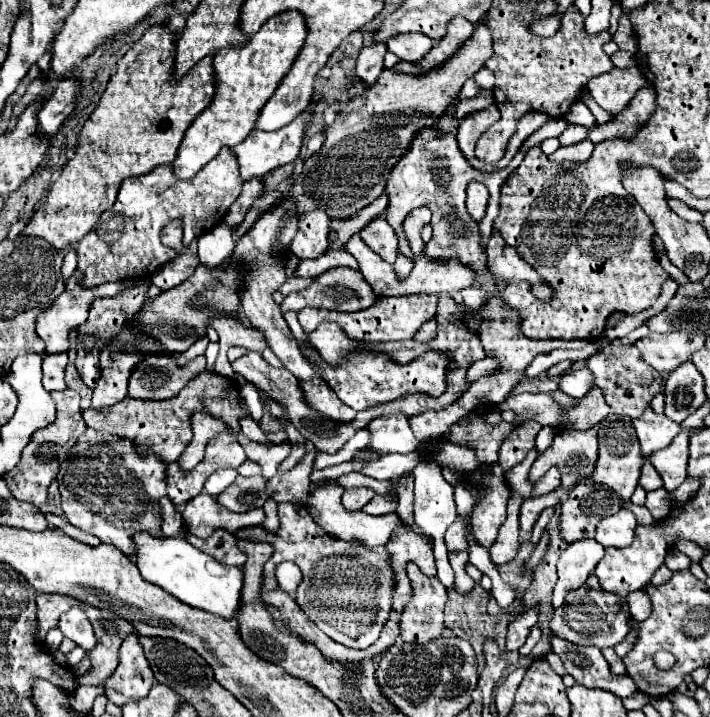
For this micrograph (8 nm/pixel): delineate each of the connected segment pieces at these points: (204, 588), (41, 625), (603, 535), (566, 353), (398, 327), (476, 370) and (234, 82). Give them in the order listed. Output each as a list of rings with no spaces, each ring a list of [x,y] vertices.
[[[148,532],[132,534],[136,548],[136,566],[144,580],[160,586],[180,602],[212,612],[222,618],[234,618],[240,606],[242,570],[238,566],[226,566],[216,562],[212,556],[200,552],[184,538],[164,538],[152,536]]]
[[[38,594],[36,596],[36,606],[38,606],[38,628],[36,628],[36,640],[40,642],[50,628],[58,626],[60,614],[70,610],[72,606],[78,606],[74,598],[68,596],[58,596],[58,594]]]
[[[622,508],[618,514],[604,518],[600,526],[596,526],[596,542],[600,542],[604,548],[624,548],[632,544],[636,528],[636,518],[630,510]]]
[[[590,344],[590,346],[586,346],[586,348],[582,348],[582,350],[552,350],[552,352],[548,352],[548,354],[540,354],[540,356],[536,356],[534,358],[534,362],[528,366],[528,370],[526,370],[526,374],[528,374],[528,378],[536,378],[536,376],[540,376],[540,374],[544,374],[550,366],[554,366],[554,364],[558,364],[558,362],[562,362],[562,360],[584,360],[584,358],[588,358],[592,352],[596,352],[596,348]]]
[[[410,294],[400,298],[380,298],[374,306],[362,312],[344,313],[336,310],[304,308],[298,312],[298,320],[306,332],[312,332],[322,322],[336,322],[344,330],[344,334],[356,342],[392,342],[392,340],[408,340],[420,330],[420,326],[434,318],[436,314],[436,294]]]
[[[486,356],[484,360],[478,360],[478,362],[474,362],[474,364],[468,368],[466,380],[468,380],[468,382],[474,382],[476,378],[488,374],[488,370],[496,370],[496,362],[494,362],[494,360],[488,360],[488,356]]]
[[[290,10],[270,18],[242,48],[220,50],[214,56],[214,86],[216,94],[210,106],[190,124],[186,136],[178,148],[172,172],[178,180],[192,178],[202,166],[206,166],[222,148],[232,148],[242,142],[256,124],[258,112],[278,88],[280,80],[290,70],[306,38],[306,26],[300,12]]]

